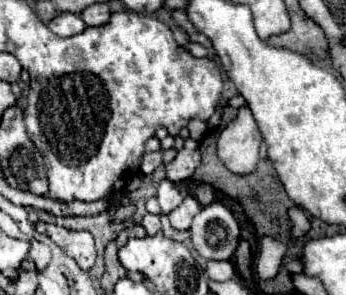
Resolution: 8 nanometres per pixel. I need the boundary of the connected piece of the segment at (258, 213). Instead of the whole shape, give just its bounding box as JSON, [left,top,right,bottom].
[192,130,294,238]

